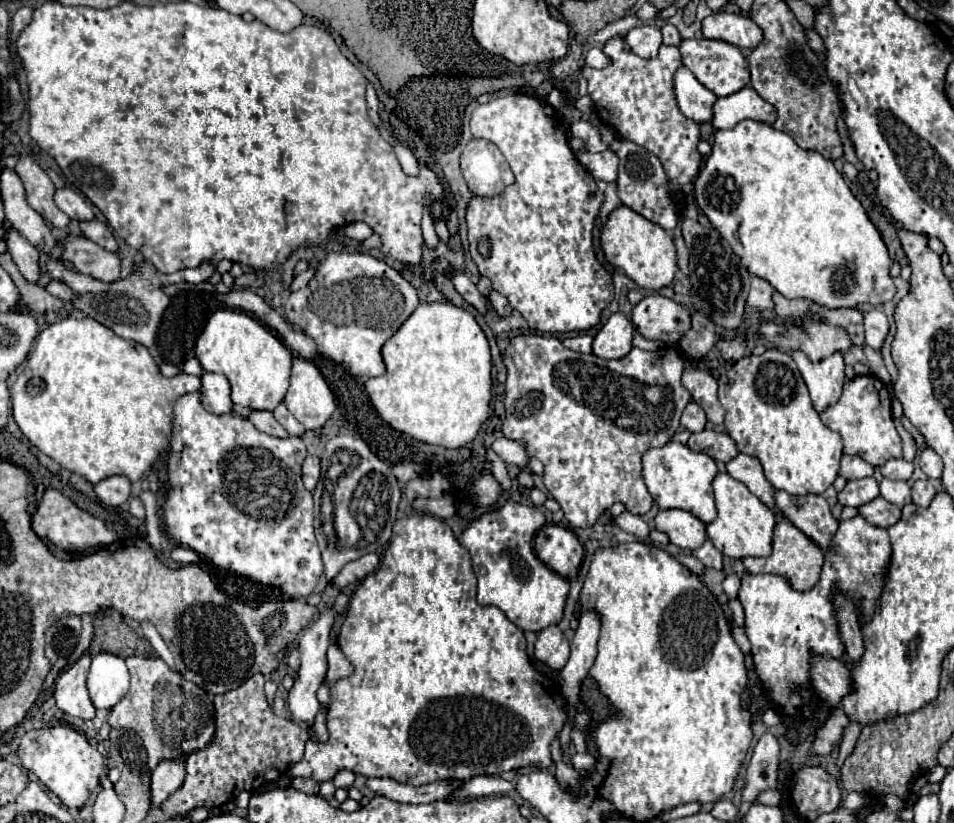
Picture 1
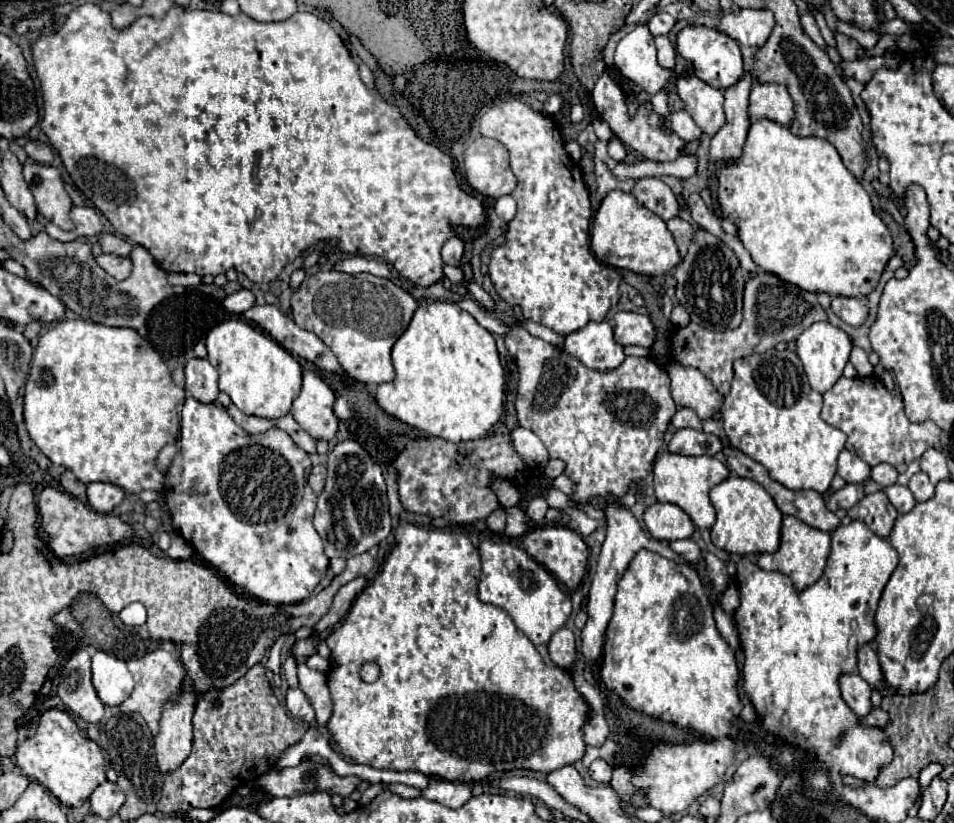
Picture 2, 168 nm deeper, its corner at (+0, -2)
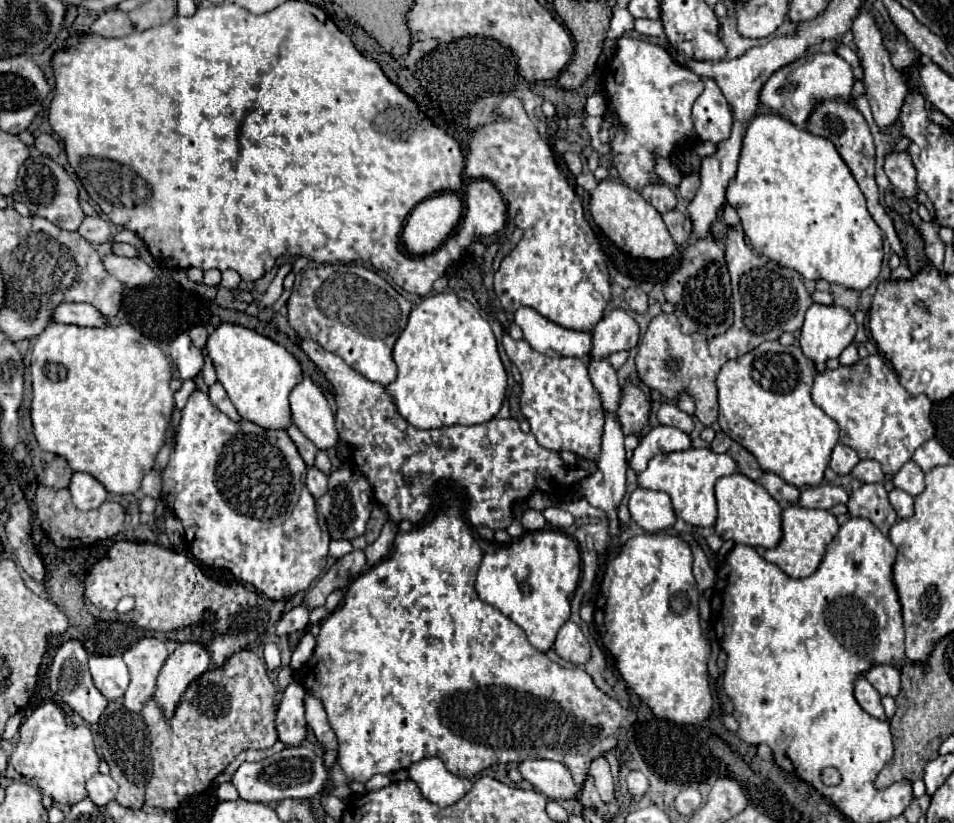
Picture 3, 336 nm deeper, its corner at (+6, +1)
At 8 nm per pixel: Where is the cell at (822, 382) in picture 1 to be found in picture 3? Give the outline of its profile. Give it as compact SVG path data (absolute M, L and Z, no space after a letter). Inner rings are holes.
M811 304L811 308L805 314L805 324L801 328L801 336L799 336L799 344L801 350L805 352L805 356L811 360L811 364L817 370L825 370L825 362L829 358L837 358L855 338L857 332L857 324L853 314L843 308L843 306L821 306L821 304Z

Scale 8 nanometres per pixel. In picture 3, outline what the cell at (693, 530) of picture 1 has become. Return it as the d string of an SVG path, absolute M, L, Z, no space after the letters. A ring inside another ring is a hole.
M637 488L629 498L631 518L647 532L663 532L673 528L675 510L665 492Z

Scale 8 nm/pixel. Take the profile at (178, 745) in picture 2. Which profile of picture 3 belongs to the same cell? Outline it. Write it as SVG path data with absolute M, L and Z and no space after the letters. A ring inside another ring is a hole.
M183 642L173 654L169 654L157 676L155 690L155 698L167 716L173 714L185 688L209 668L213 668L213 660L205 644Z

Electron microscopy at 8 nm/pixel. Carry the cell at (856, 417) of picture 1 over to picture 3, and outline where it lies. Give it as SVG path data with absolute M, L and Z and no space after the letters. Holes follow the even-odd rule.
M869 354L851 366L817 372L811 392L813 402L839 424L839 442L851 446L861 458L877 460L885 474L897 474L913 456L915 448L935 434L931 424L931 400L923 394L911 396L881 354Z

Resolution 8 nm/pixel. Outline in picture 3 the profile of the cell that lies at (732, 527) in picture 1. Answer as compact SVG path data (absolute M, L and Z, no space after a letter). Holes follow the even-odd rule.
M743 474L723 476L715 484L715 496L719 508L715 530L723 540L733 540L735 544L747 544L753 548L775 548L779 544L783 536L781 506L761 484L755 484Z

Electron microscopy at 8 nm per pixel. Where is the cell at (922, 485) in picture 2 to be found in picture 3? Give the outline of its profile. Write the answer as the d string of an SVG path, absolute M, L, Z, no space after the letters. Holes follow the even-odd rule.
M909 460L909 462L903 464L903 468L893 476L893 484L895 484L895 488L901 488L901 490L905 490L905 492L911 494L911 496L917 496L917 494L921 494L923 488L925 488L923 472L921 472L921 468L919 468L913 460Z

